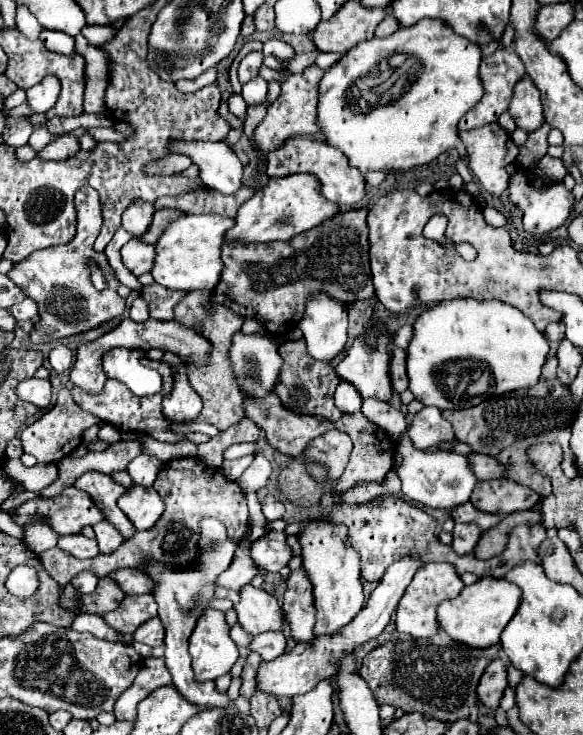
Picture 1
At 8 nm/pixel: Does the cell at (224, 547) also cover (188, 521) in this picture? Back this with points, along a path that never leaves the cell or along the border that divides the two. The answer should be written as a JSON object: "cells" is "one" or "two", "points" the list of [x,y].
{"cells":"two","points":[[197,562],[198,556],[201,556],[202,553],[199,541],[201,540],[201,523],[205,519],[220,521],[226,527],[229,539],[241,541]]}

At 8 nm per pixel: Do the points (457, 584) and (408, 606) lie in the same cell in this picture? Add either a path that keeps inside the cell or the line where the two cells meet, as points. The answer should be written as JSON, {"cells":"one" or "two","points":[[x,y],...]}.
{"cells":"one","points":[[413,607]]}

